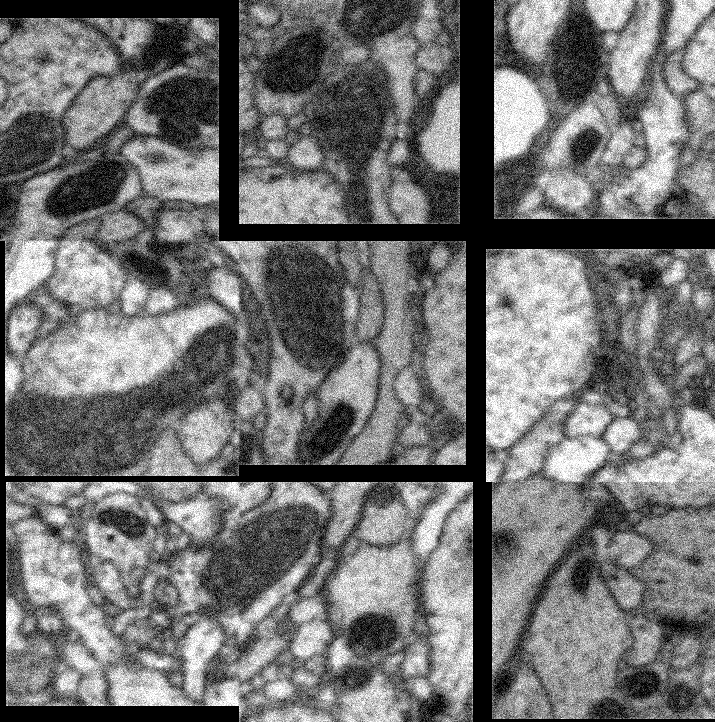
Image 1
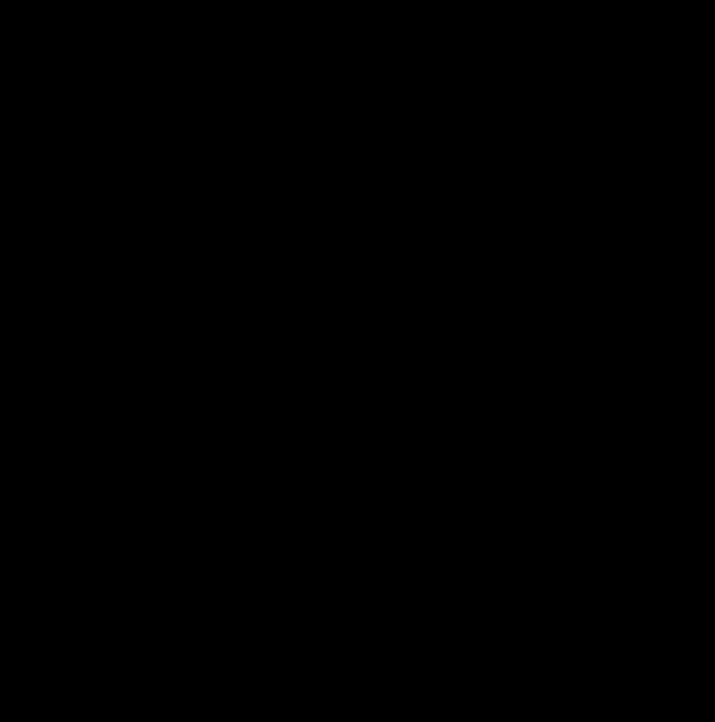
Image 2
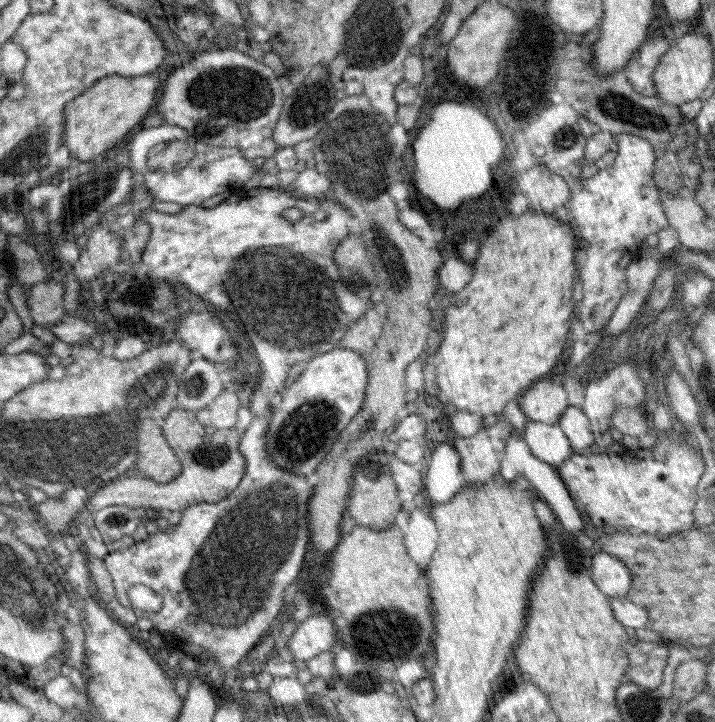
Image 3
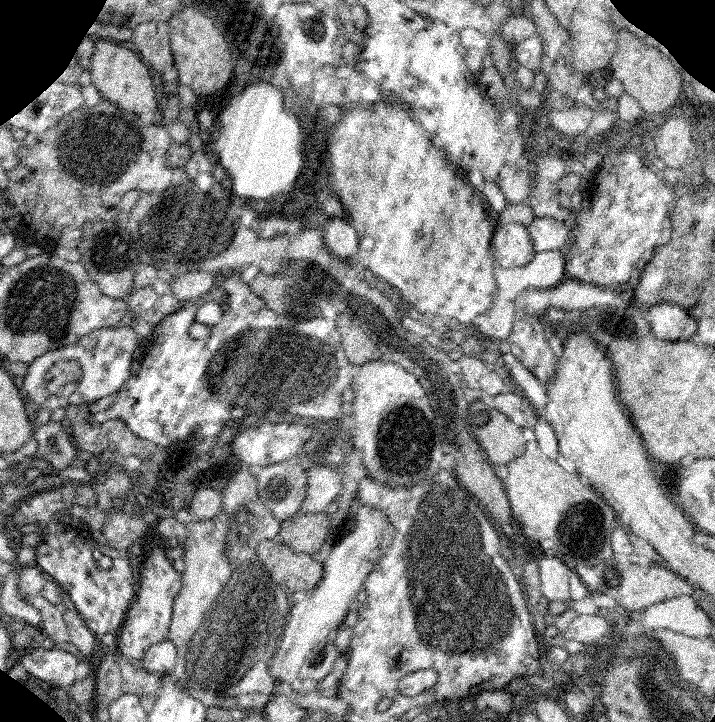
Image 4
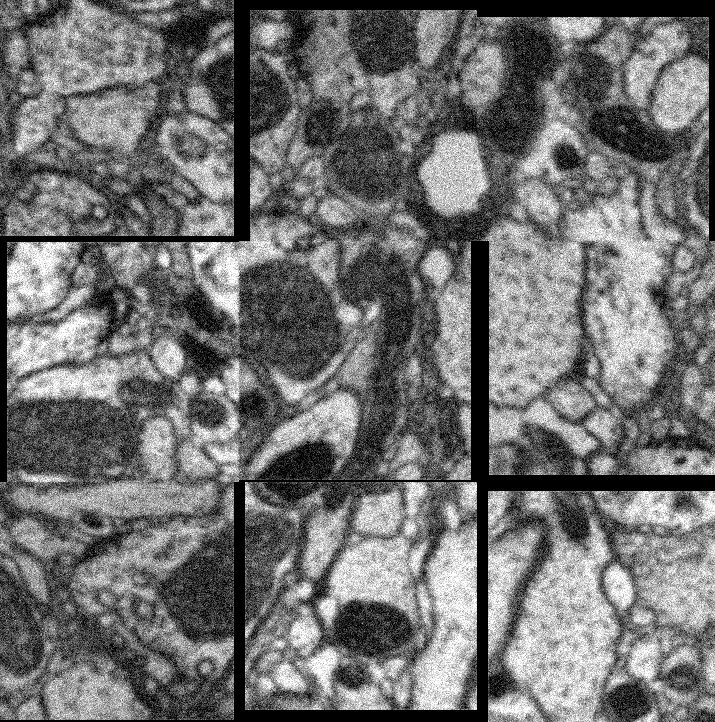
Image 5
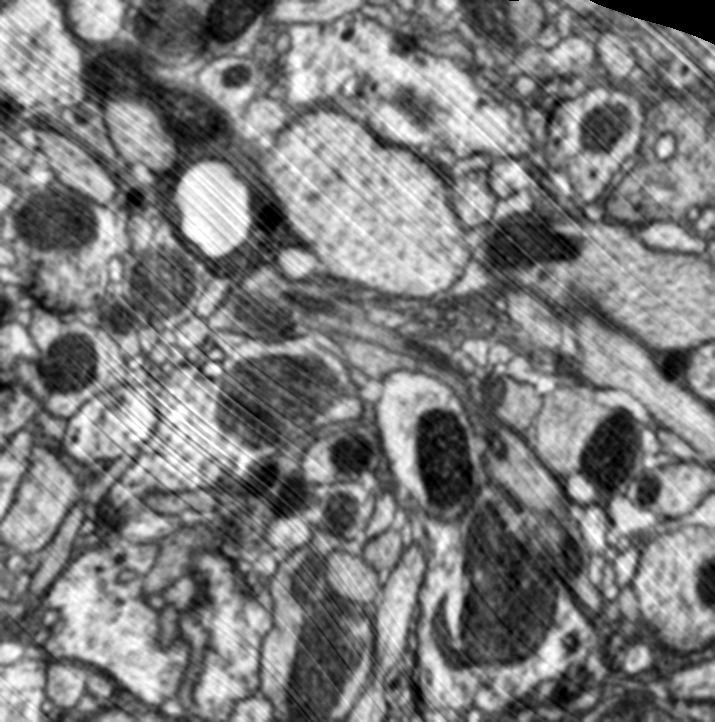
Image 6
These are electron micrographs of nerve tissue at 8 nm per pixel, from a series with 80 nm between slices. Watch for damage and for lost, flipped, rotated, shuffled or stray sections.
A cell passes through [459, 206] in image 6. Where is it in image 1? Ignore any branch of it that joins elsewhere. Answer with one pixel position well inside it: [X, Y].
[589, 420]

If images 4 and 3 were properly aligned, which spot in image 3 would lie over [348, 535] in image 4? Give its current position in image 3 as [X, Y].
[208, 466]

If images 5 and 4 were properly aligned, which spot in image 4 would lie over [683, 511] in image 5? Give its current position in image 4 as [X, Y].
[649, 221]

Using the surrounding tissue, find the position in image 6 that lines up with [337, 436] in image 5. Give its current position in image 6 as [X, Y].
[424, 394]

